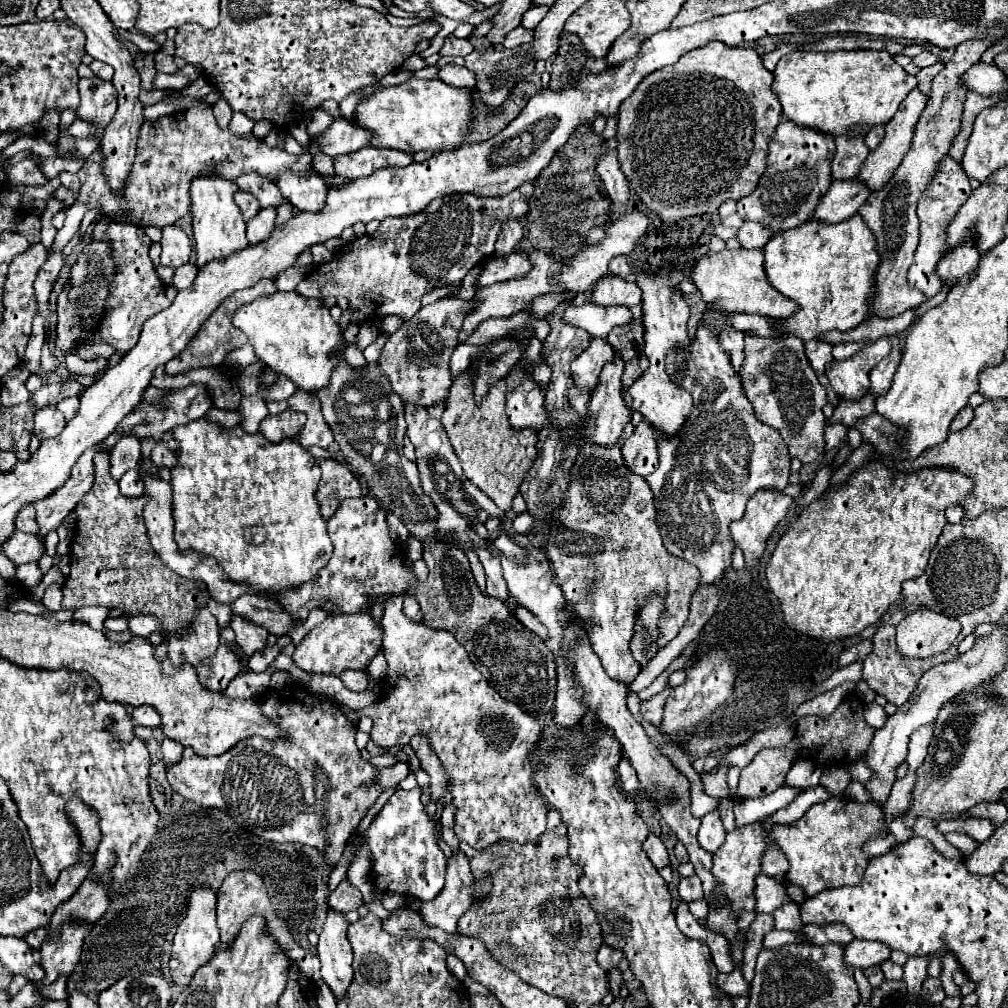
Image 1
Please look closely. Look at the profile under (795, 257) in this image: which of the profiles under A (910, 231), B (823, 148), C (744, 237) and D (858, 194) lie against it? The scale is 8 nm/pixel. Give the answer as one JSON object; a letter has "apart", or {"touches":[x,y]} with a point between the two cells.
{"A":{"touches":[876,253]},"B":{"touches":[792,228]},"C":{"touches":[769,241]},"D":{"touches":[833,223]}}

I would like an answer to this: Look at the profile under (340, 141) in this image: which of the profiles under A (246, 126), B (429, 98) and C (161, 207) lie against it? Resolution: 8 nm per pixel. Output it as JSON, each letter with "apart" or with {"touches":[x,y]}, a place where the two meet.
{"A":"apart","B":{"touches":[364,128]},"C":{"touches":[297,154]}}

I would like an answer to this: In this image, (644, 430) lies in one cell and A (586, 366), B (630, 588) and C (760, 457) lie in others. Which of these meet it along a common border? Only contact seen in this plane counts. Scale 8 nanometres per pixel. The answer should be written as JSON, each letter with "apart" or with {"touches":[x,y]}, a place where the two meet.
{"A":"apart","B":{"touches":[627,467]},"C":{"touches":[657,455]}}

